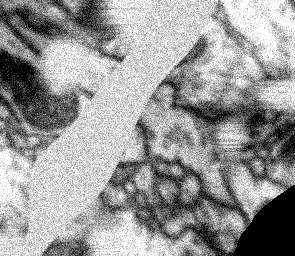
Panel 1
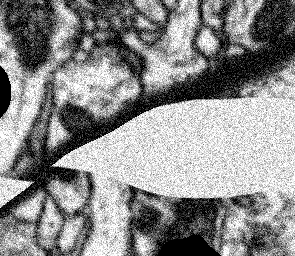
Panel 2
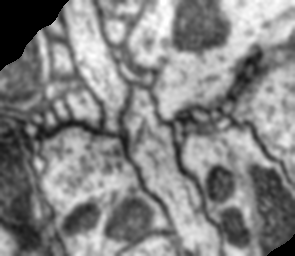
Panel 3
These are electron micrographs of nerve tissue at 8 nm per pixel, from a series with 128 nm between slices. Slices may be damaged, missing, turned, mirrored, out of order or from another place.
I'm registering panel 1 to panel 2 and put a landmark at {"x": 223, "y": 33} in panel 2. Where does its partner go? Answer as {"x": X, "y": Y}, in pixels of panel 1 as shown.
{"x": 186, "y": 210}

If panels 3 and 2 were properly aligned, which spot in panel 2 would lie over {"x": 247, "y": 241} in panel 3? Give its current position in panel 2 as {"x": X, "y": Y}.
{"x": 149, "y": 241}

